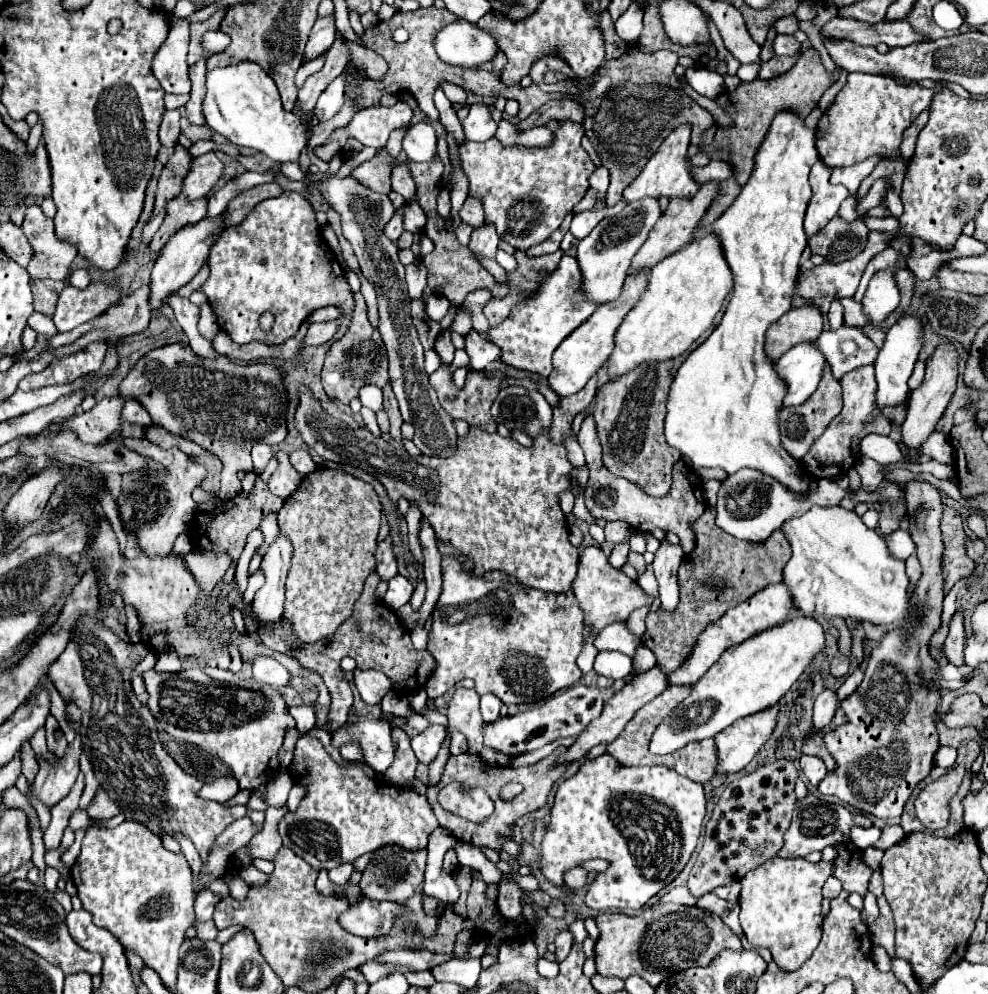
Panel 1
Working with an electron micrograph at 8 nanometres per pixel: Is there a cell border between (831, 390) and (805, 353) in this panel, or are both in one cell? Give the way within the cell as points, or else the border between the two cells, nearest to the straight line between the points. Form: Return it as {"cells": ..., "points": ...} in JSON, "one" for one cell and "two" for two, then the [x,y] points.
{"cells":"two","points":[[783,407],[800,406],[800,404],[803,404],[816,391],[816,388],[819,386],[820,380],[823,379],[823,371],[826,368]]}

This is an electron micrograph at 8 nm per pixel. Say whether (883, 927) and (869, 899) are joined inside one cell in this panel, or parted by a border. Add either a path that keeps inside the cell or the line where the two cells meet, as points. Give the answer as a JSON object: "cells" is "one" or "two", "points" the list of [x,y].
{"cells":"two","points":[[869,926],[878,919],[878,916],[880,916],[880,909],[878,908],[877,904],[878,898]]}

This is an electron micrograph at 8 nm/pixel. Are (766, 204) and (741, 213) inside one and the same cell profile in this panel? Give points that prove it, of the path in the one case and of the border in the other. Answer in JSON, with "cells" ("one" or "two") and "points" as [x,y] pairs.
{"cells":"one","points":[[753,207]]}

